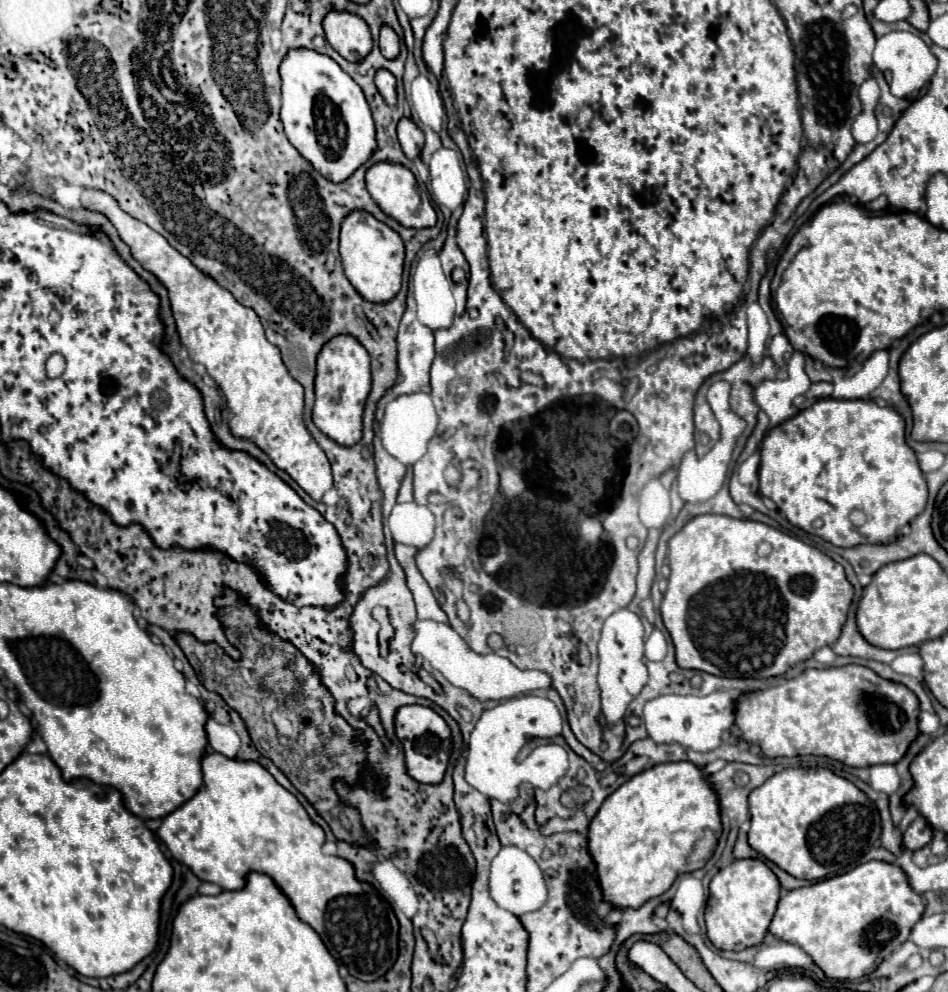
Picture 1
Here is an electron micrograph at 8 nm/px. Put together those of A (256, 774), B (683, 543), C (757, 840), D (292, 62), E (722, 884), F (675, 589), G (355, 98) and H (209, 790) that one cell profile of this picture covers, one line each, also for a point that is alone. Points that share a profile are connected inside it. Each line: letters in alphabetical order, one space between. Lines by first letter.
A H
B F
C
D G
E

